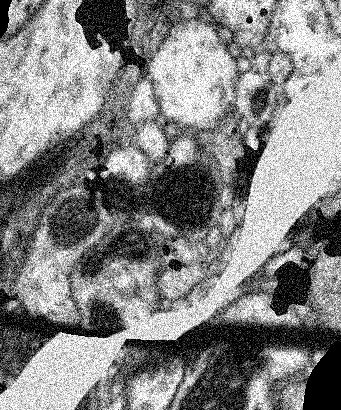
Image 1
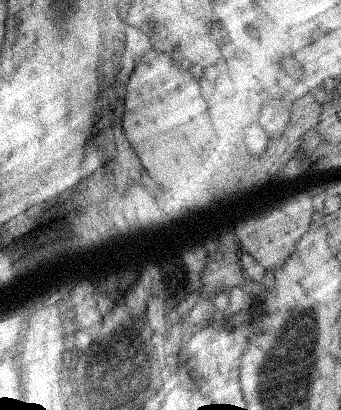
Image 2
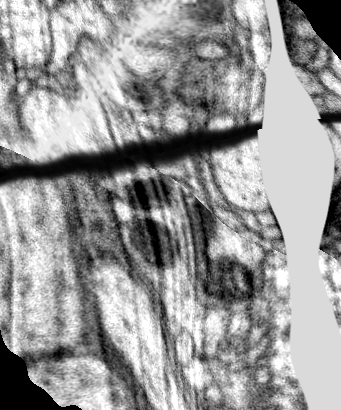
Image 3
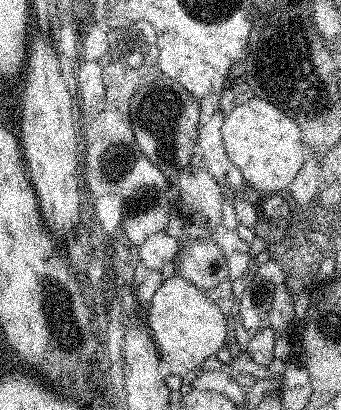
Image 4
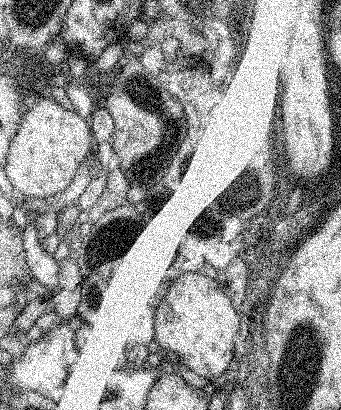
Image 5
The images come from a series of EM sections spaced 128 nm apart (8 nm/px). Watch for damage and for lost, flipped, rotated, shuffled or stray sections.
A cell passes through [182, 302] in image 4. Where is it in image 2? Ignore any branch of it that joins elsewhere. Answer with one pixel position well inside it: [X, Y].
[166, 121]

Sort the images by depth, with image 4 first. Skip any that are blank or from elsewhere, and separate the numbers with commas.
4, 3, 5, 1, 2

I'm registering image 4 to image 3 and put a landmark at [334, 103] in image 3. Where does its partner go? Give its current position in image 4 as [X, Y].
[340, 193]

